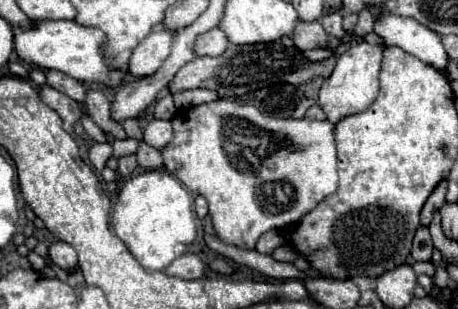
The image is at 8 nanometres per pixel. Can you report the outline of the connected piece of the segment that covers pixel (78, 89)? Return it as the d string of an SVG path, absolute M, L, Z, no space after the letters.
M49 70L47 72L47 84L63 94L67 94L69 98L75 98L75 102L79 102L79 108L83 110L83 114L87 114L87 104L85 104L85 96L87 96L87 90L85 90L85 84L63 74L63 72L55 72L55 70Z

